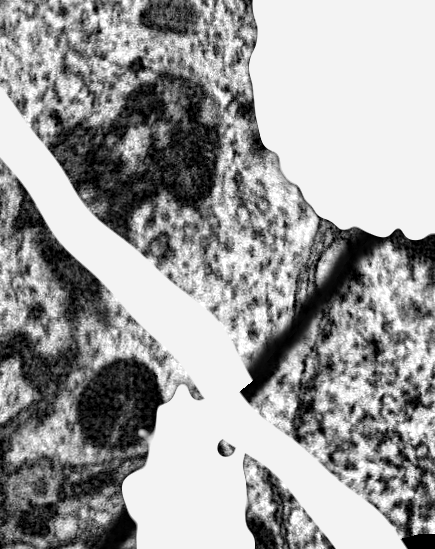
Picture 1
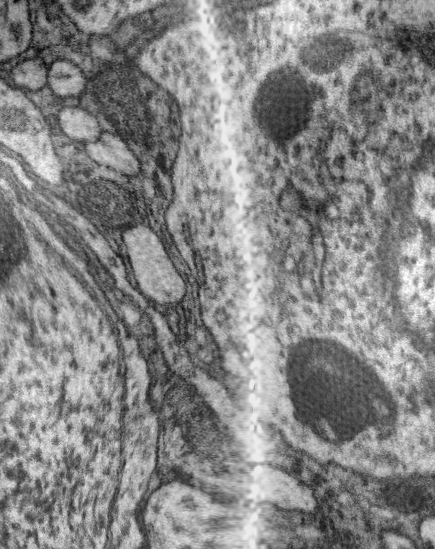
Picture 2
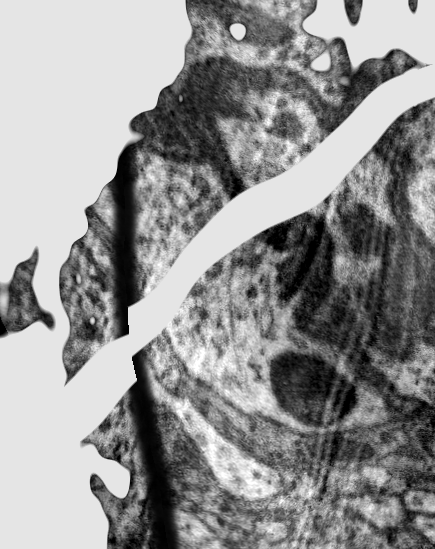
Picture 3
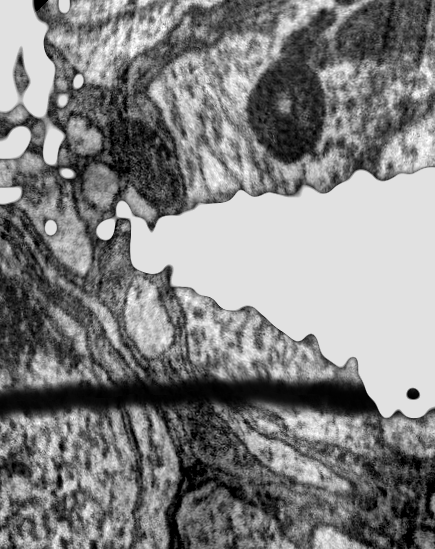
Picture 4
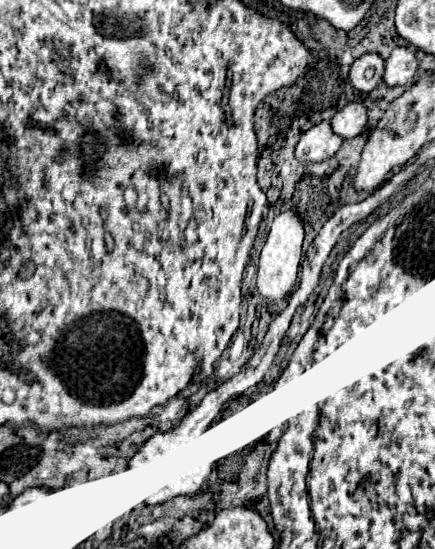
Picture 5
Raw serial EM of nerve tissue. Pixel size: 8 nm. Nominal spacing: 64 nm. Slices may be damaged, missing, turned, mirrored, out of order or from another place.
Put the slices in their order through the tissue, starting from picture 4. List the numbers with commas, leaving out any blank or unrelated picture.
4, 2, 5, 1, 3

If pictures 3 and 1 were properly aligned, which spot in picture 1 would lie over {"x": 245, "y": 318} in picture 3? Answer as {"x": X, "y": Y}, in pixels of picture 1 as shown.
{"x": 214, "y": 301}

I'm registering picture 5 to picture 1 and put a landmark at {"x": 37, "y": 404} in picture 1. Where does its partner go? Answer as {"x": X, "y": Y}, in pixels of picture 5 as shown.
{"x": 26, "y": 350}

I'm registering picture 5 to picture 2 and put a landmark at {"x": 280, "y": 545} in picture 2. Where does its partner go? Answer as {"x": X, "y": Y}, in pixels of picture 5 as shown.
{"x": 169, "y": 548}

